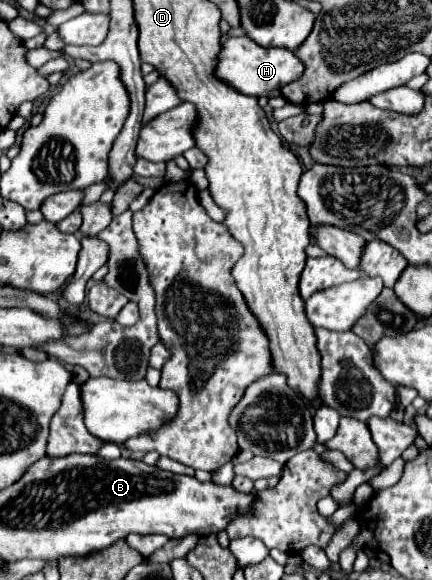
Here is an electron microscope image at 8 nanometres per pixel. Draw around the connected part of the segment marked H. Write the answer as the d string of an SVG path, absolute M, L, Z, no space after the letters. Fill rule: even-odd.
M232 37L222 45L216 65L218 77L226 79L228 85L234 85L236 91L244 95L272 95L278 93L284 85L296 81L304 73L304 65L296 57L294 51L286 51L284 47L260 47L250 37Z

